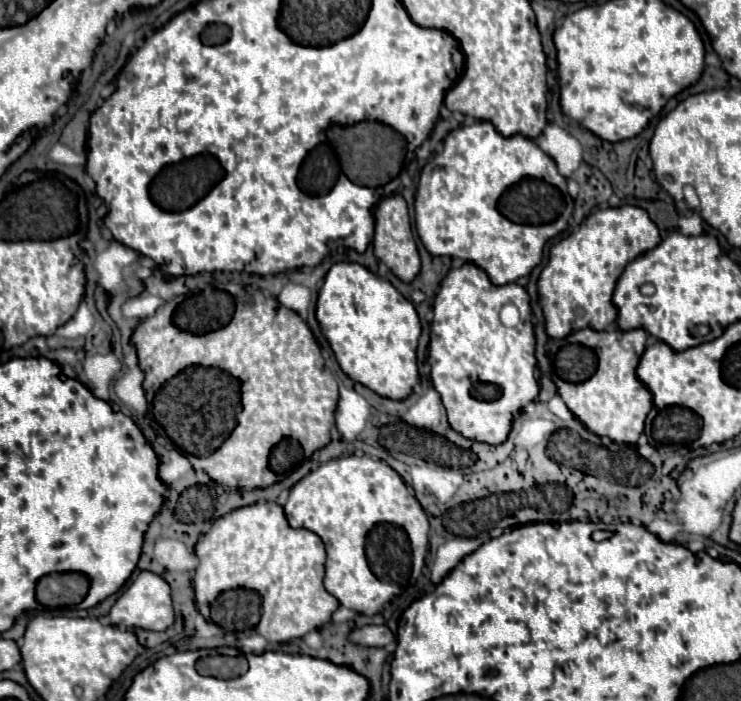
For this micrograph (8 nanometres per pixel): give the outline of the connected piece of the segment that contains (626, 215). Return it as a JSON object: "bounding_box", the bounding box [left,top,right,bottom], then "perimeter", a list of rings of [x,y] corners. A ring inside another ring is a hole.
{"bounding_box":[537,206,659,338],"perimeter":[[[621,206],[597,210],[583,220],[577,232],[551,246],[549,262],[537,282],[547,336],[565,338],[581,328],[605,330],[617,318],[611,296],[619,276],[631,260],[657,246],[659,240],[659,230],[643,208]]]}

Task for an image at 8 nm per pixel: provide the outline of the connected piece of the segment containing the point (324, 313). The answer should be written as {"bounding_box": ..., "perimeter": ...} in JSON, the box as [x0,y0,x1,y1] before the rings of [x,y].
{"bounding_box":[315,262,421,400],"perimeter":[[[337,262],[327,272],[319,296],[317,296],[317,310],[315,318],[321,326],[323,336],[329,340],[329,346],[341,366],[341,370],[355,382],[371,388],[383,398],[403,400],[411,394],[411,388],[419,382],[417,374],[417,340],[421,334],[421,324],[417,312],[409,300],[405,300],[389,280],[379,278],[365,266],[357,262]]]}

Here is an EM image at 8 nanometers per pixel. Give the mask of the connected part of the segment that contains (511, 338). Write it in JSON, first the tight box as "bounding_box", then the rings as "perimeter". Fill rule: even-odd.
{"bounding_box":[429,264,539,444],"perimeter":[[[463,264],[451,270],[443,278],[433,302],[429,338],[431,382],[443,400],[451,428],[469,440],[487,444],[505,442],[513,412],[539,394],[535,378],[535,336],[525,288],[519,284],[493,286],[485,270],[475,264]],[[509,302],[523,314],[515,328],[507,328],[499,320],[499,310]],[[485,386],[493,386],[497,394],[483,394]]]}

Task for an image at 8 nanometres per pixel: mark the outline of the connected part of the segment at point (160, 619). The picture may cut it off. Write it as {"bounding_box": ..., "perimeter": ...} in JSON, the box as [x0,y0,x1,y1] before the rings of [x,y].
{"bounding_box":[109,572,173,630],"perimeter":[[[141,572],[129,588],[119,596],[119,600],[113,604],[109,612],[109,620],[113,626],[119,628],[141,628],[141,630],[165,630],[173,624],[173,606],[171,606],[171,592],[169,584],[153,574],[153,572]]]}

